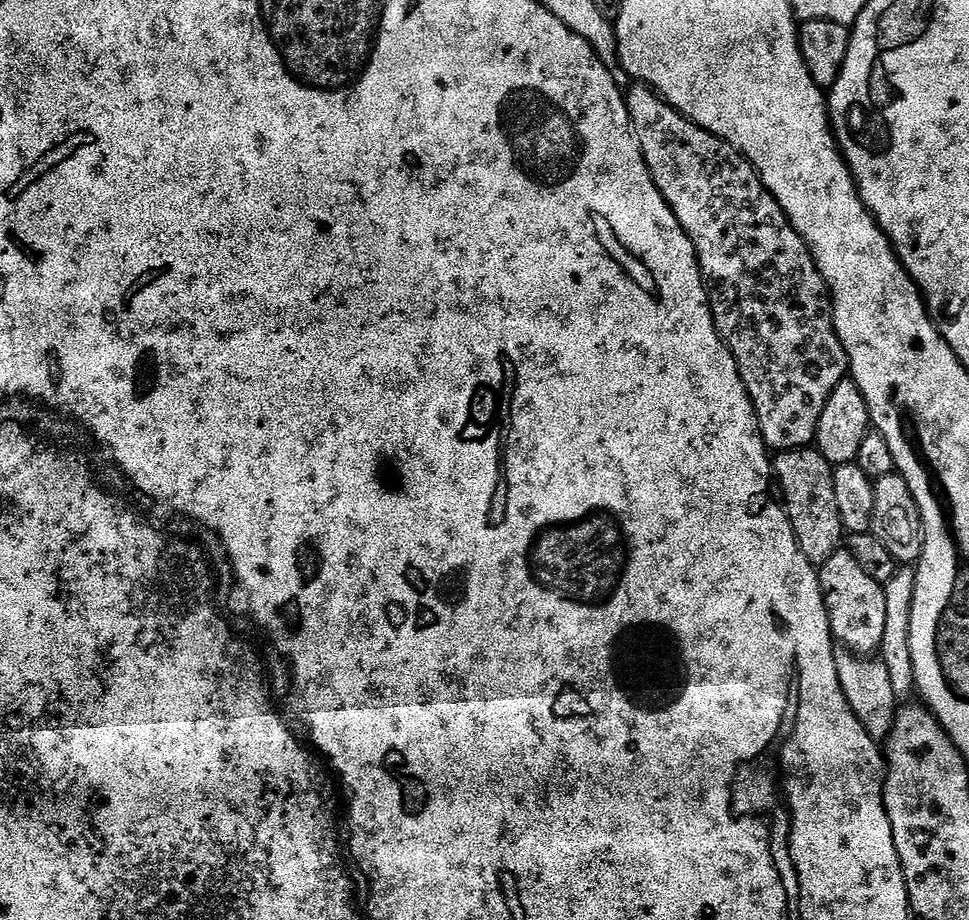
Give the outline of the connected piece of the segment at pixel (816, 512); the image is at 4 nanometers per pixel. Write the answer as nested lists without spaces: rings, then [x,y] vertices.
[[[815,447],[792,448],[774,460],[774,480],[784,495],[782,507],[796,535],[798,546],[814,565],[825,564],[835,552],[841,551],[846,533],[834,499],[834,466]]]

